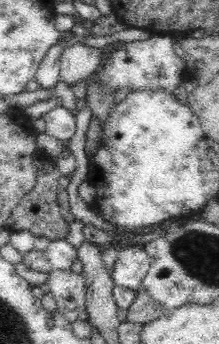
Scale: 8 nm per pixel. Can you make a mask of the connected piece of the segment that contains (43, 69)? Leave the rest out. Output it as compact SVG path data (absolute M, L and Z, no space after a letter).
M69 33L67 39L60 39L45 52L36 72L36 80L41 88L53 88L59 81L60 58L63 51L75 43L84 42L75 33Z

